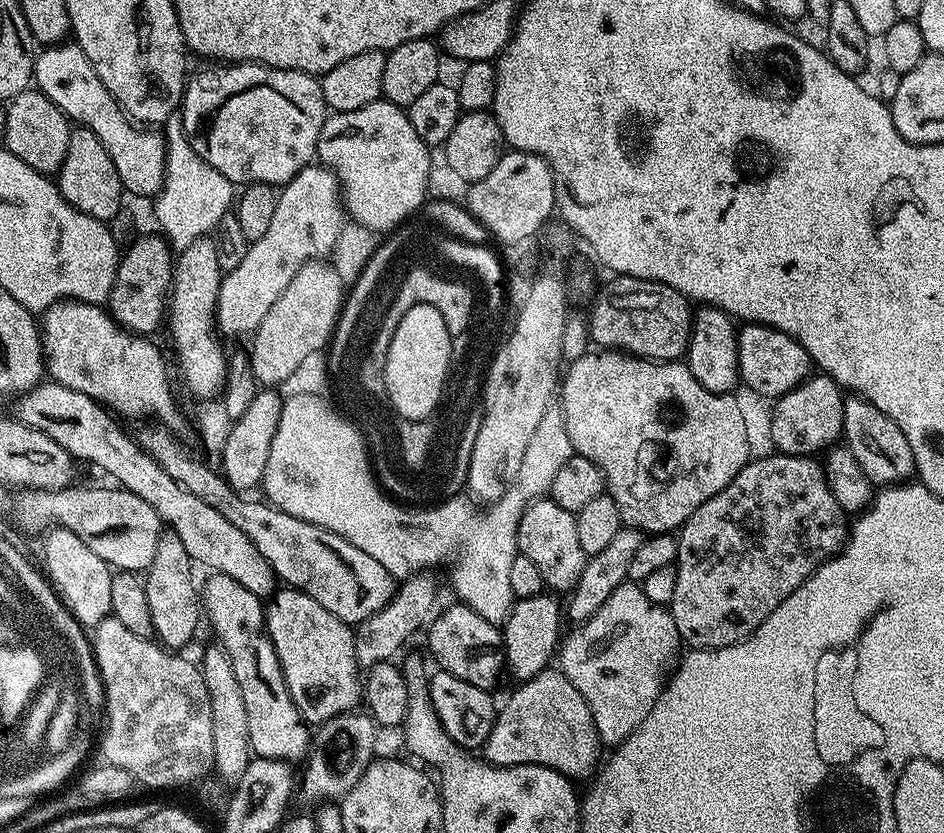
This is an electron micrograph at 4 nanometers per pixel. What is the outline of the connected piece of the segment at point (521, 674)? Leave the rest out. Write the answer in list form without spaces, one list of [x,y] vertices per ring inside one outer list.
[[[541,594],[531,596],[525,600],[517,599],[512,606],[512,612],[508,619],[502,625],[502,635],[504,638],[504,655],[506,657],[506,668],[509,673],[513,672],[517,676],[517,681],[523,682],[534,678],[539,672],[543,672],[545,668],[553,663],[554,657],[558,652],[558,645],[562,640],[562,632],[560,636],[560,616],[562,620],[562,604],[555,600],[555,595]]]

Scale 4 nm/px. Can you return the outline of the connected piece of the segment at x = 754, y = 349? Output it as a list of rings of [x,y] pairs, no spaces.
[[[748,322],[739,329],[736,341],[743,387],[756,390],[758,394],[769,398],[785,396],[808,379],[813,371],[814,361],[808,349],[803,348],[799,340],[777,328]]]

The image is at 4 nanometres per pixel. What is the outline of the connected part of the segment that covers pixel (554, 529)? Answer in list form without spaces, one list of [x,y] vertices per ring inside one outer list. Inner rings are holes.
[[[540,498],[529,503],[520,519],[516,542],[523,555],[536,561],[549,589],[557,588],[552,590],[567,593],[575,588],[578,580],[582,578],[586,557],[582,542],[578,538],[576,517],[573,513],[562,510],[562,506],[558,506],[551,498]]]

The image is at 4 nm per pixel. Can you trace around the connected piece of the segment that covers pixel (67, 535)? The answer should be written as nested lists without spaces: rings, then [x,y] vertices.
[[[53,526],[43,533],[44,564],[46,576],[51,581],[65,607],[84,626],[95,626],[109,619],[112,611],[110,588],[112,586],[113,569],[78,534],[69,528]]]

